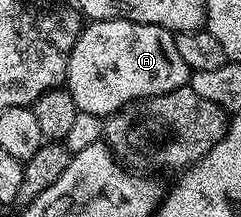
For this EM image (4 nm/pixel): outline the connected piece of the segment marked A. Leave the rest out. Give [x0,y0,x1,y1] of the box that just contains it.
[65,19,191,117]

